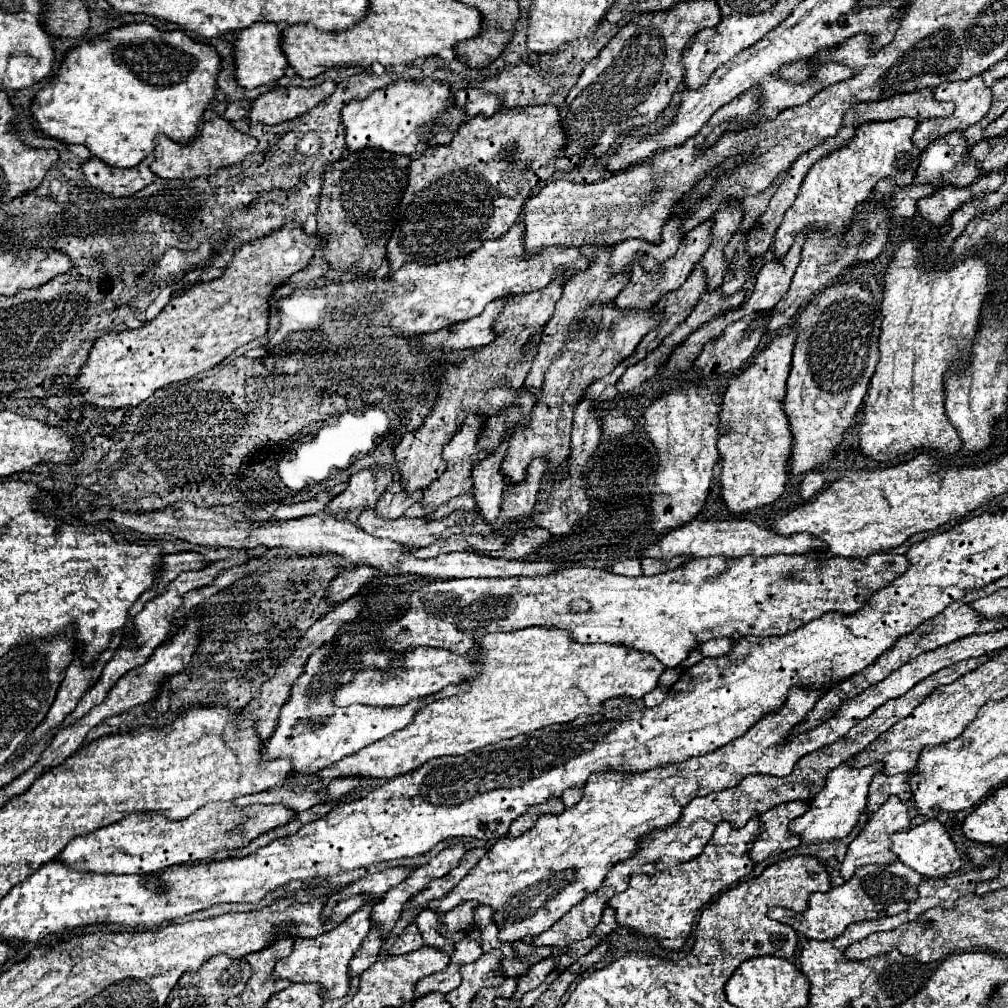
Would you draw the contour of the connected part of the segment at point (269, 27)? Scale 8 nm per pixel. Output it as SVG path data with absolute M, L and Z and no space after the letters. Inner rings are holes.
M258 22L258 24L252 24L250 28L236 32L236 42L234 42L236 80L242 88L258 88L264 84L272 84L284 76L288 60L280 44L282 44L282 30L278 24Z

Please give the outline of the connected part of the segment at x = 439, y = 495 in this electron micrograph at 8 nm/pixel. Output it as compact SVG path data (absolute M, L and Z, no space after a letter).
M468 416L462 432L458 432L458 436L454 436L454 440L450 440L450 444L446 444L446 448L444 448L442 456L446 460L446 472L438 480L434 480L434 484L430 484L430 488L426 488L420 502L416 502L412 508L406 510L406 514L404 514L406 518L426 518L428 514L432 514L436 508L444 506L452 498L472 490L472 470L484 458L484 452L478 452L476 442L478 442L478 416Z

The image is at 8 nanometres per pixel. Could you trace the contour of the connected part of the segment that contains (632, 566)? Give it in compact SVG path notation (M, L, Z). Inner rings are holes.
M628 558L628 560L618 560L618 562L610 568L610 572L622 574L622 576L642 576L640 562L638 562L638 560L632 560L632 558Z

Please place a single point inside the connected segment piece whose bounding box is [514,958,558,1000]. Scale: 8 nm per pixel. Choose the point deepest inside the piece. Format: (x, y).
(537, 973)

